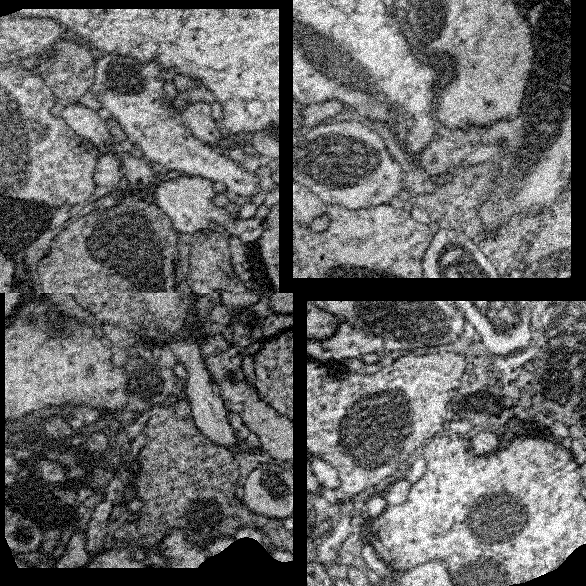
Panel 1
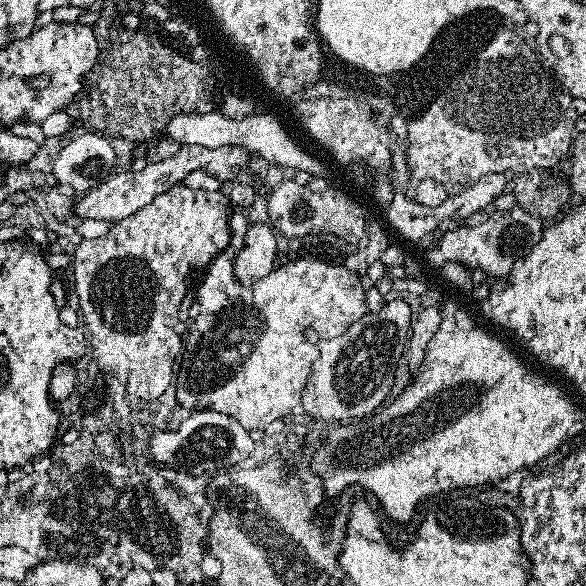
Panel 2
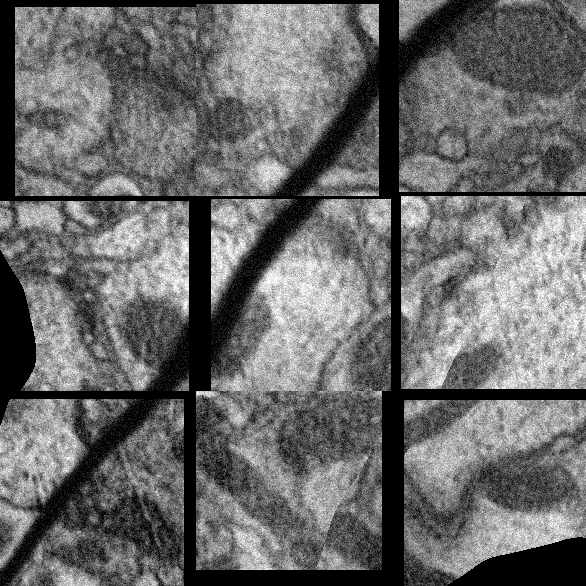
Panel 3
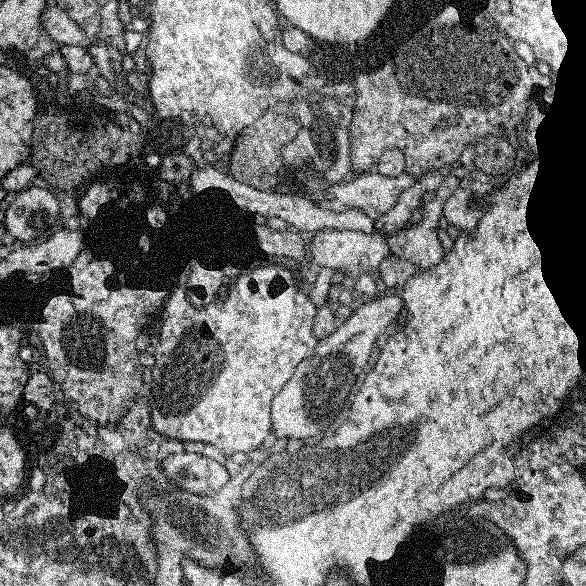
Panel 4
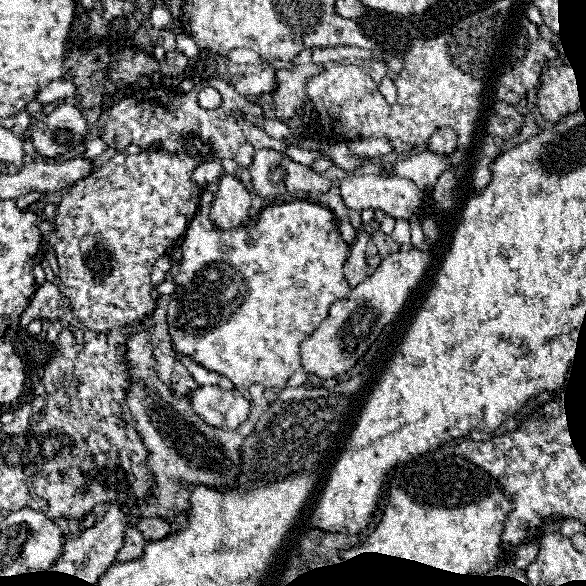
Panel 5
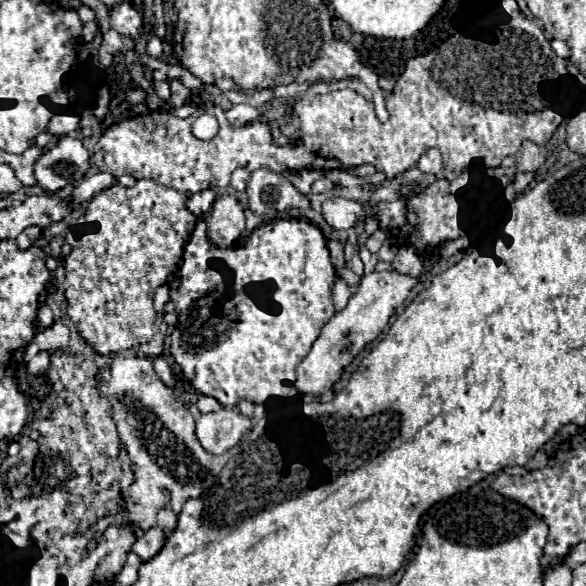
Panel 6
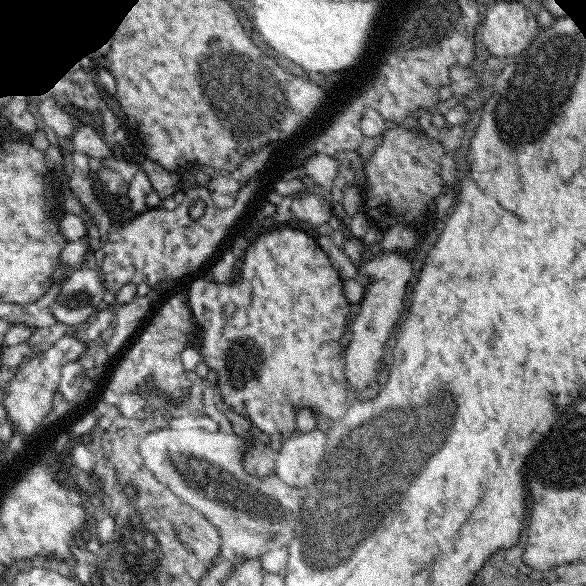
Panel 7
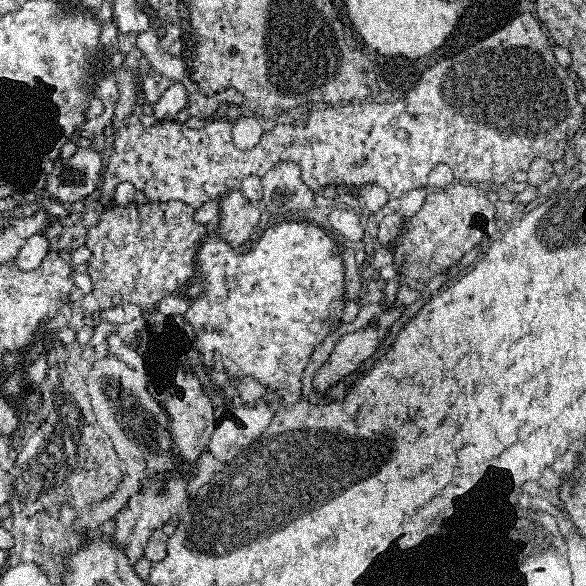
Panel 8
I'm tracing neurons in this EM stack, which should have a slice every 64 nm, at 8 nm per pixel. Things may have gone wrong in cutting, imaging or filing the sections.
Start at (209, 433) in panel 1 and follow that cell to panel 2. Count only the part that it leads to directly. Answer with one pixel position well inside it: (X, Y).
(265, 134)

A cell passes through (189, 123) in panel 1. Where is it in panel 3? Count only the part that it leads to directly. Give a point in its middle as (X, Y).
(368, 371)

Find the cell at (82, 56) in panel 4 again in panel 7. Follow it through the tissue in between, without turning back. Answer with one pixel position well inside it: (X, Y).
(85, 140)

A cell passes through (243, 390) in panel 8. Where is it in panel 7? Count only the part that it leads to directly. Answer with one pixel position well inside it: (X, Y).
(306, 423)

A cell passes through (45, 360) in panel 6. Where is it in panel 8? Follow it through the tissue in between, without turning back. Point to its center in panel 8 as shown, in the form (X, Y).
(38, 370)

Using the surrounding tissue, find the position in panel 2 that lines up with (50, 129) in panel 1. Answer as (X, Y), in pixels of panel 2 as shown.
(493, 158)

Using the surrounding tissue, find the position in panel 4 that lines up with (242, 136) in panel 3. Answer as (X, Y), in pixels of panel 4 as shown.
(181, 148)

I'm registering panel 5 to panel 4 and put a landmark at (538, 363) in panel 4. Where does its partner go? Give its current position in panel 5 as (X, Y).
(543, 337)

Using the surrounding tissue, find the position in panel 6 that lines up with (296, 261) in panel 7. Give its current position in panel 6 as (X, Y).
(300, 250)

